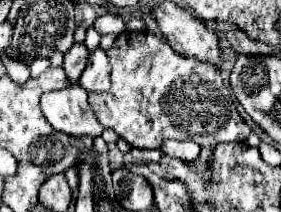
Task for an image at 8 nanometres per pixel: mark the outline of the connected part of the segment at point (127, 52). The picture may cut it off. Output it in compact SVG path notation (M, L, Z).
M126 30L126 32L122 32L120 36L116 36L112 48L110 48L106 54L108 54L110 66L112 66L112 88L110 88L108 92L100 92L100 94L98 94L98 92L94 92L94 94L90 92L90 94L88 94L88 100L90 100L90 106L92 106L98 122L100 122L102 126L106 126L106 128L112 128L112 130L114 130L120 138L124 138L130 146L134 146L134 148L158 148L158 146L160 146L164 140L168 140L168 138L194 140L194 142L200 144L200 148L202 148L200 156L198 156L198 166L200 166L200 168L206 168L208 178L204 178L204 180L208 182L208 180L210 180L210 150L214 150L214 146L218 146L218 144L222 144L222 142L244 142L244 140L250 136L250 126L244 124L242 116L238 114L236 104L234 104L228 88L224 86L222 76L220 76L220 70L218 70L216 66L210 66L208 62L200 62L200 60L188 60L188 58L176 54L176 52L170 48L170 44L166 44L162 38L154 36L152 32L128 32L128 30Z

